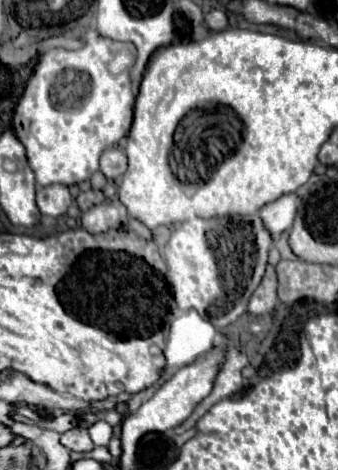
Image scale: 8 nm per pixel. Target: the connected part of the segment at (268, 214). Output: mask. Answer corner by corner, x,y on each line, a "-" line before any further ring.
283,195
281,199
265,205
259,211
259,217
265,225
265,229
269,231
271,239
277,241
281,237
281,233
285,233
295,219
295,197
297,195

